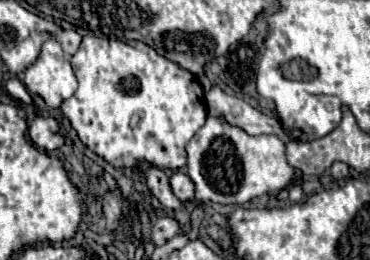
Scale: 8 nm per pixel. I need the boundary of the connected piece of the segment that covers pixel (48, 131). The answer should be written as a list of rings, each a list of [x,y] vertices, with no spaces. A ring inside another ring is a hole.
[[[36,116],[36,118],[30,122],[28,134],[30,134],[32,142],[34,142],[38,148],[46,150],[46,152],[58,150],[58,148],[64,144],[64,138],[62,138],[62,132],[60,132],[60,124],[58,124],[54,118]]]

